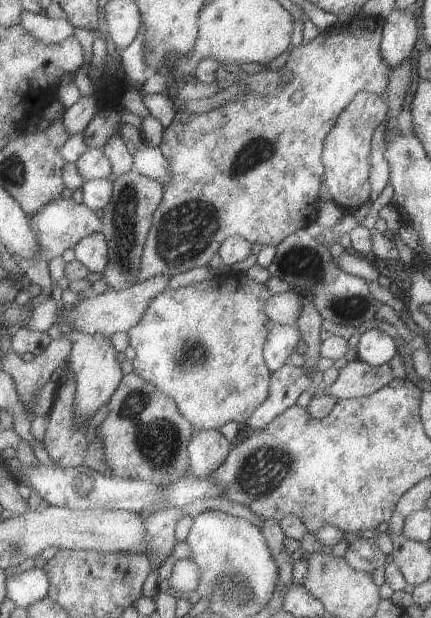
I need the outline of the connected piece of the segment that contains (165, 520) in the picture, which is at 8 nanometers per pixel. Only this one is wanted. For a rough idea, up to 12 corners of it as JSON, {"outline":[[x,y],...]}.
{"outline":[[185,506],[157,509],[145,520],[157,570],[177,546]]}

